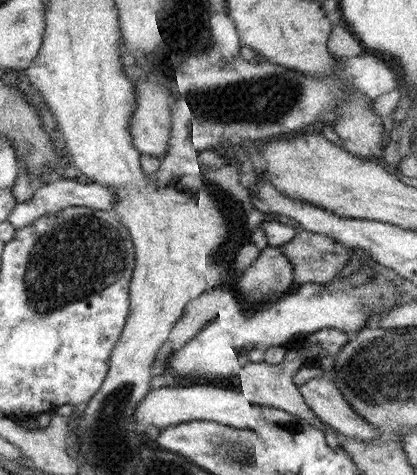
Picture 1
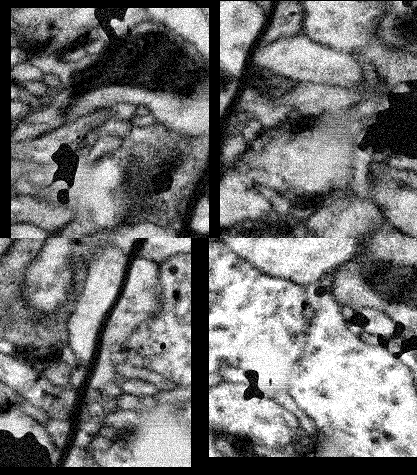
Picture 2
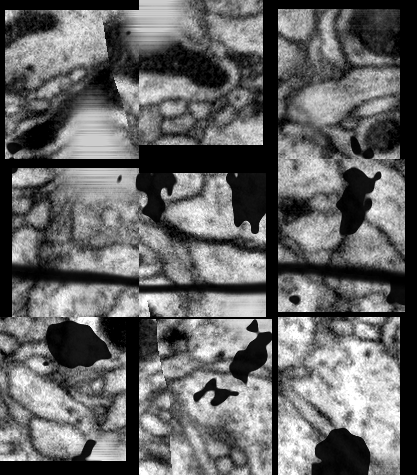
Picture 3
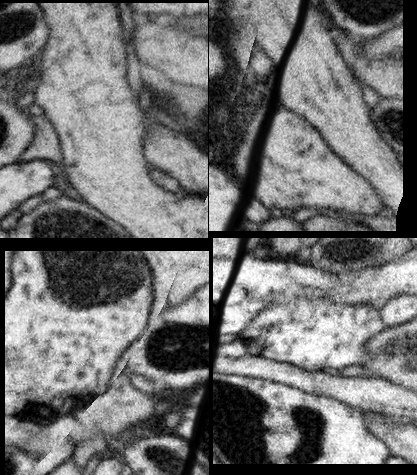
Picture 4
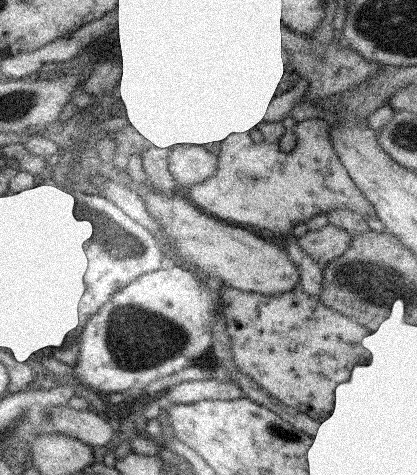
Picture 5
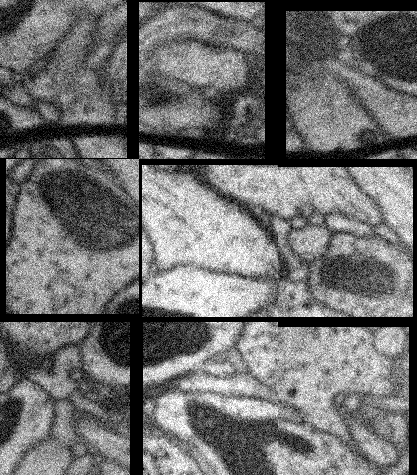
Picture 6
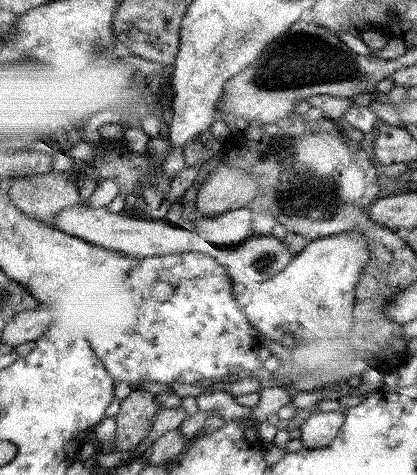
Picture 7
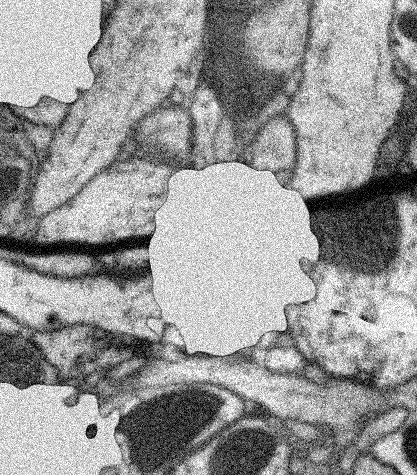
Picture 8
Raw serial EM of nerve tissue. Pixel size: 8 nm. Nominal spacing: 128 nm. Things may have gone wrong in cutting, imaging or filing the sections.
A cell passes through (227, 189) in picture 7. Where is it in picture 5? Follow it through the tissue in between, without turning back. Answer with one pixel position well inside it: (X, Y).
(189, 165)

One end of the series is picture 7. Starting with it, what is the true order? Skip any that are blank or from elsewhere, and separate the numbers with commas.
7, 2, 3, 5, 6, 4, 8, 1

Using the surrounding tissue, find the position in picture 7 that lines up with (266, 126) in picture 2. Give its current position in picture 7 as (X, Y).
(162, 138)

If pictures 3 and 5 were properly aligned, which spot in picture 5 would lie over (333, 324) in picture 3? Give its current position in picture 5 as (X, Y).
(352, 357)

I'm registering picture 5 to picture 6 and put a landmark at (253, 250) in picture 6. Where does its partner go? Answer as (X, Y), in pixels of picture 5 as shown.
(253, 263)

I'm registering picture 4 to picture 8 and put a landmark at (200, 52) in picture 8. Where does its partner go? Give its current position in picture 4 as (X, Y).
(216, 41)

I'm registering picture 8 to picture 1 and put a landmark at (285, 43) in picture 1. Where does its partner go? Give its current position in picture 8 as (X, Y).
(144, 76)

